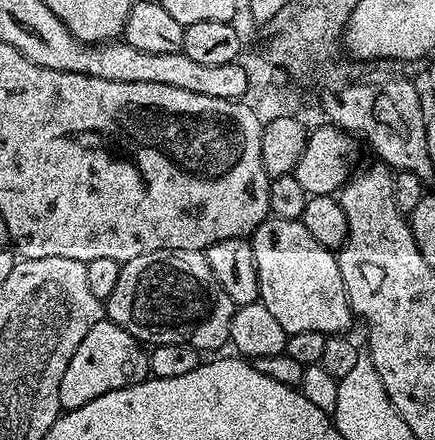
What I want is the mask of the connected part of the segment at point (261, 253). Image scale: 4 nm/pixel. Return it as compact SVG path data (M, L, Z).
M269 217L257 225L250 236L250 242L258 269L259 302L264 303L266 309L270 309L270 313L278 320L278 325L282 325L284 331L293 335L314 329L314 333L329 336L343 334L349 330L348 327L354 323L354 316L349 298L346 297L339 260L329 248L318 245L318 241L310 237L310 229L306 229L301 220Z

